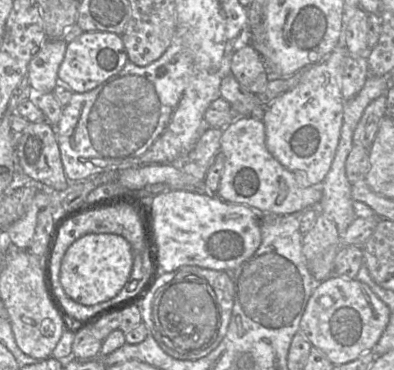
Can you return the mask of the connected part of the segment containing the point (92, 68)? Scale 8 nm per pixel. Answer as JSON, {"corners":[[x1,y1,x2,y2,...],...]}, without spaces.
{"corners":[[84,31,67,43,65,56,58,70,58,79,74,93,88,92,118,74,128,61,120,35,105,31]]}

